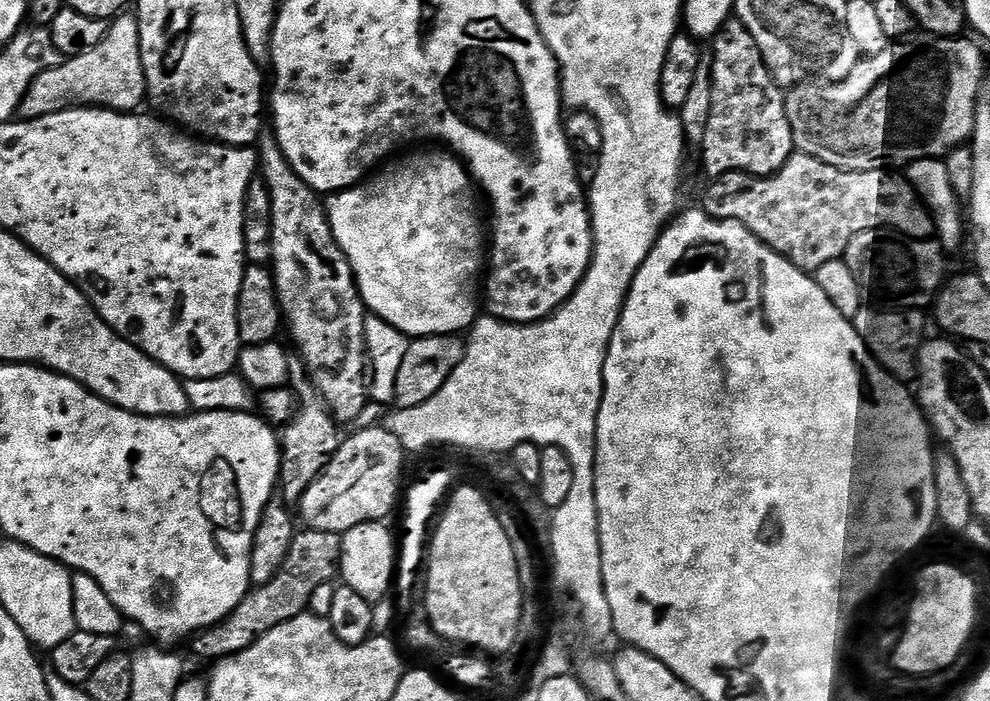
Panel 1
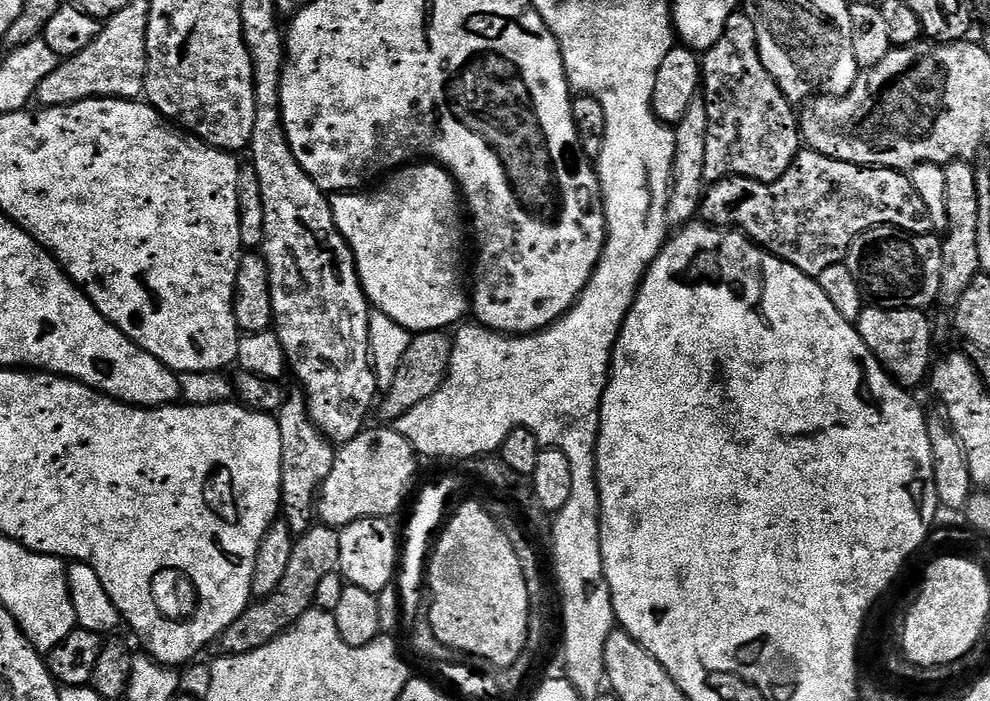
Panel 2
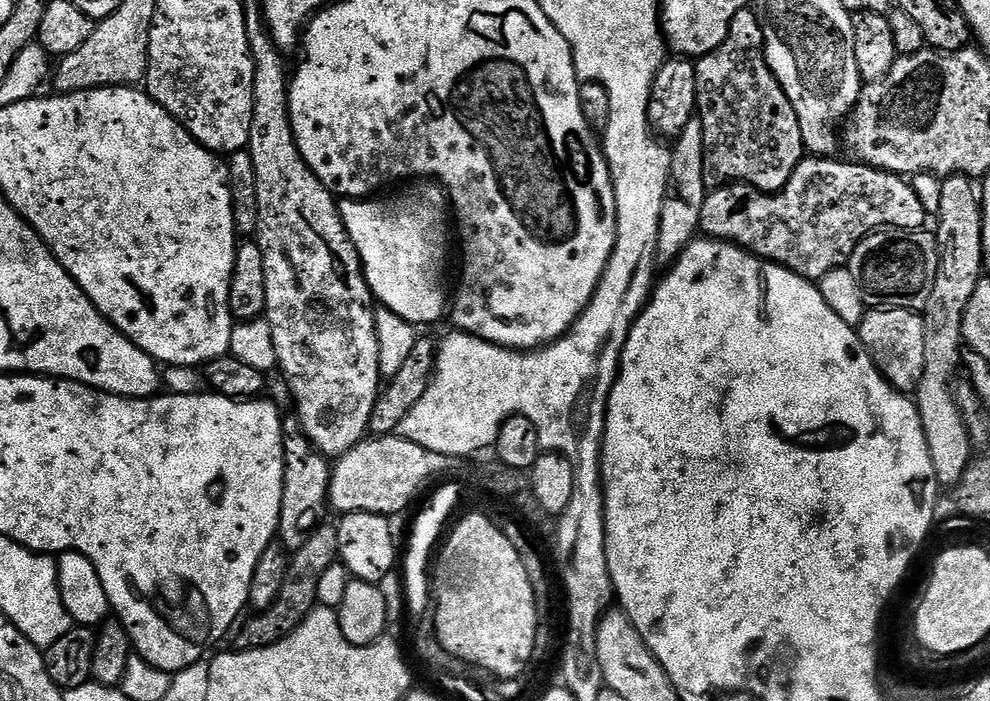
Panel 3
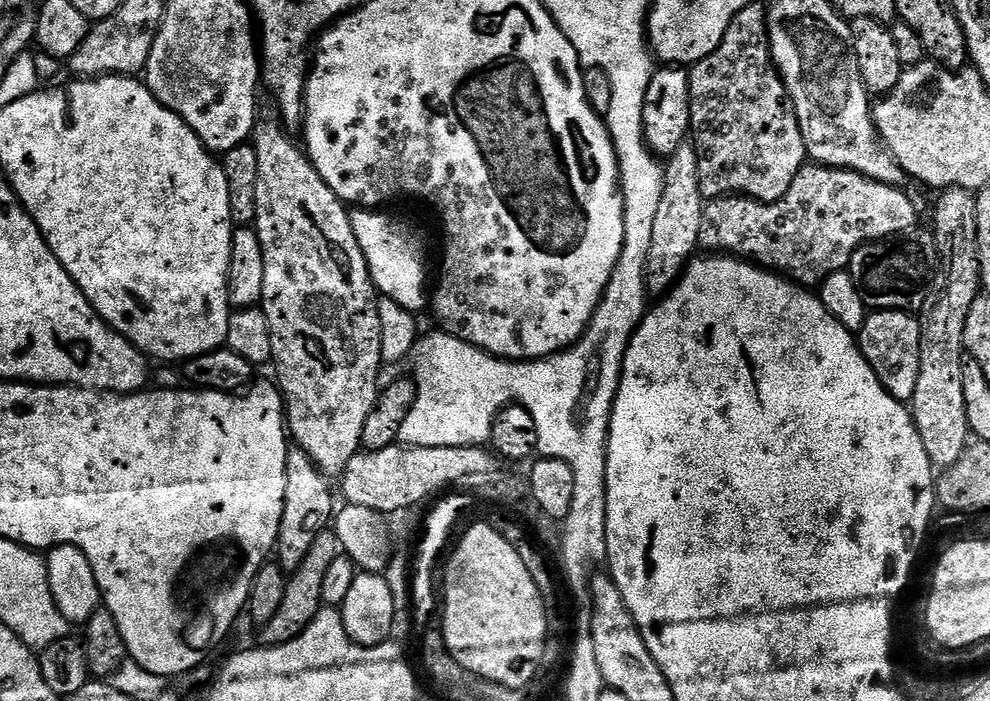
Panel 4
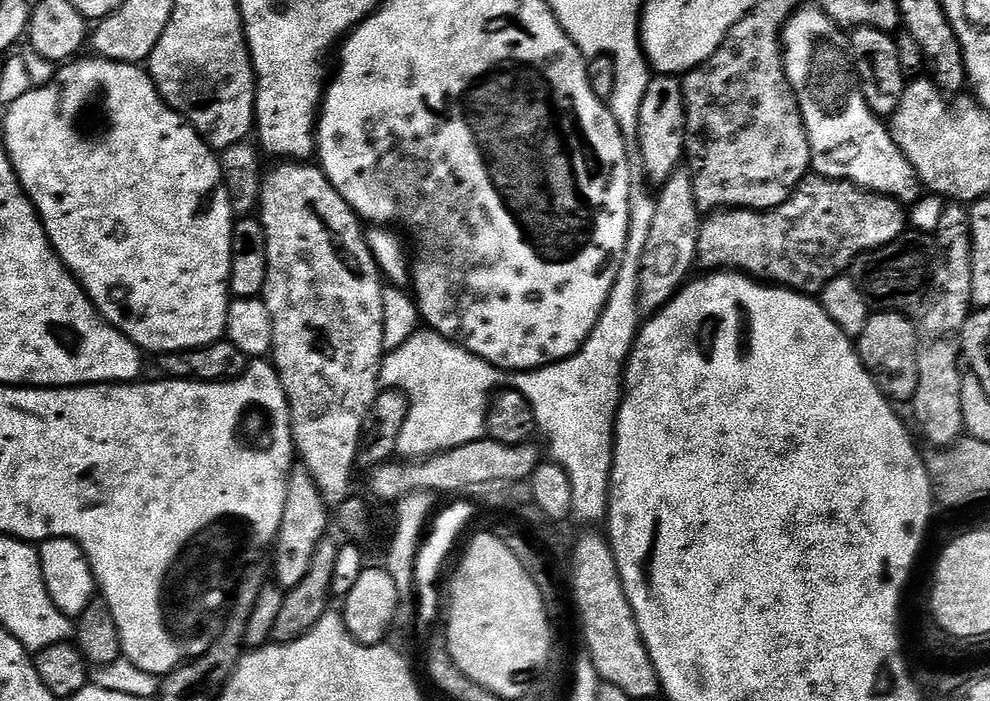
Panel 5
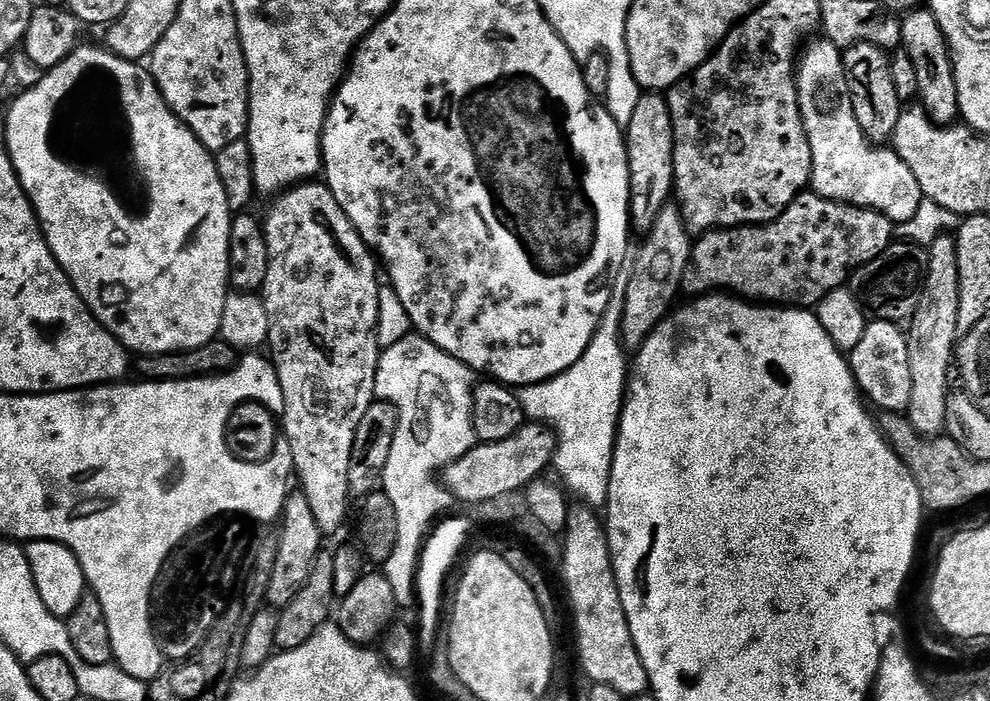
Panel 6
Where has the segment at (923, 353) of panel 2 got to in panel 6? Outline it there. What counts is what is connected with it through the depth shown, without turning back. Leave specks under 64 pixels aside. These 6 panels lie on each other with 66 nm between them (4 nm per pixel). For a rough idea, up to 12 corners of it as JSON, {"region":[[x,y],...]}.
{"region":[[892,318],[850,350],[863,395],[890,414],[910,402],[910,350]]}

